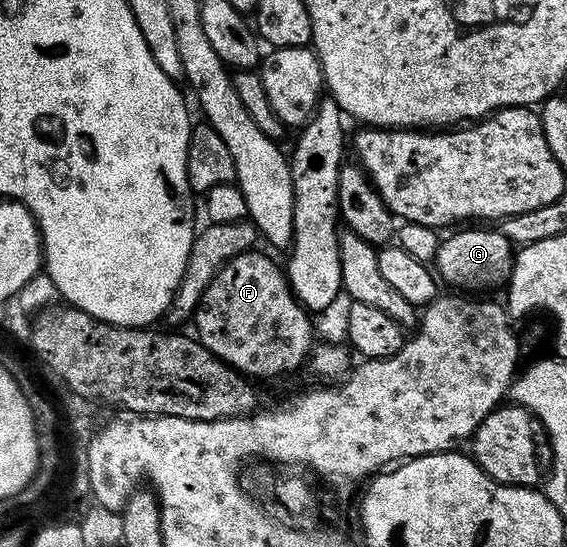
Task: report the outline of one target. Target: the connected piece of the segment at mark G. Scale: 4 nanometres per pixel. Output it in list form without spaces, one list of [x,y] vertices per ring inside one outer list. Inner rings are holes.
[[[475,226],[473,230],[461,230],[449,238],[444,237],[438,246],[433,261],[438,277],[446,284],[457,286],[459,290],[481,290],[500,284],[504,285],[514,268],[515,248],[500,230],[487,230],[485,226]]]

